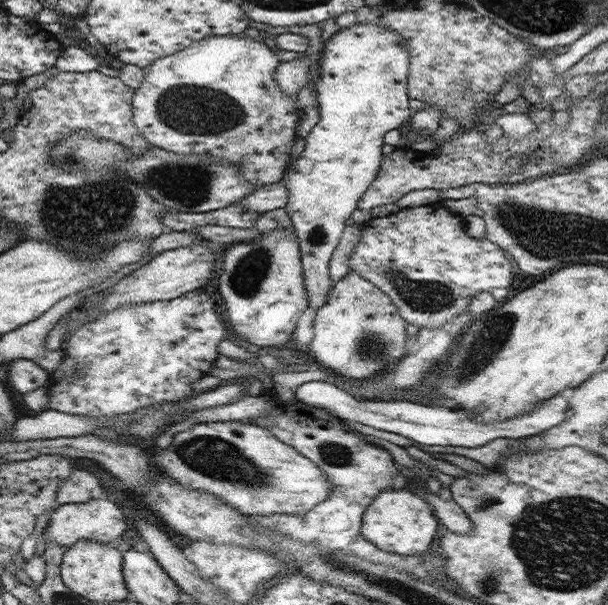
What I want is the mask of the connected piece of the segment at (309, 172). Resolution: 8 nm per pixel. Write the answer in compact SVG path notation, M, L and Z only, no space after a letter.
M358 23L340 29L324 42L325 51L318 60L319 78L314 85L318 93L320 119L307 137L305 149L299 154L283 183L289 189L289 200L285 210L294 224L299 242L303 278L308 307L321 309L332 290L329 261L335 247L339 246L345 221L358 208L361 195L377 178L382 161L383 137L389 130L398 128L412 115L409 108L408 74L409 51L405 39L393 29L381 23Z

